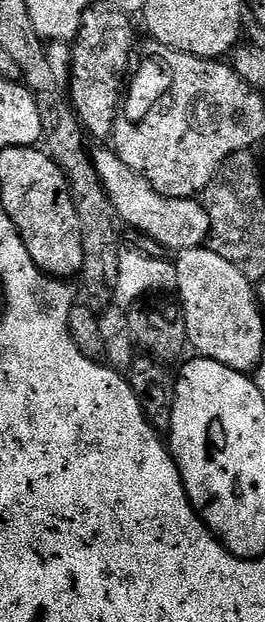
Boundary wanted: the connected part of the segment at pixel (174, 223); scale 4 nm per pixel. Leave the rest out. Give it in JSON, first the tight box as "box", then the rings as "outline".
{"box":[93,147,211,248],"outline":[[[110,147],[96,151],[93,156],[99,177],[117,210],[120,221],[139,232],[144,232],[151,240],[156,240],[163,248],[201,248],[208,243],[211,235],[209,214],[198,199],[178,200],[157,194],[145,178],[141,178]]]}

